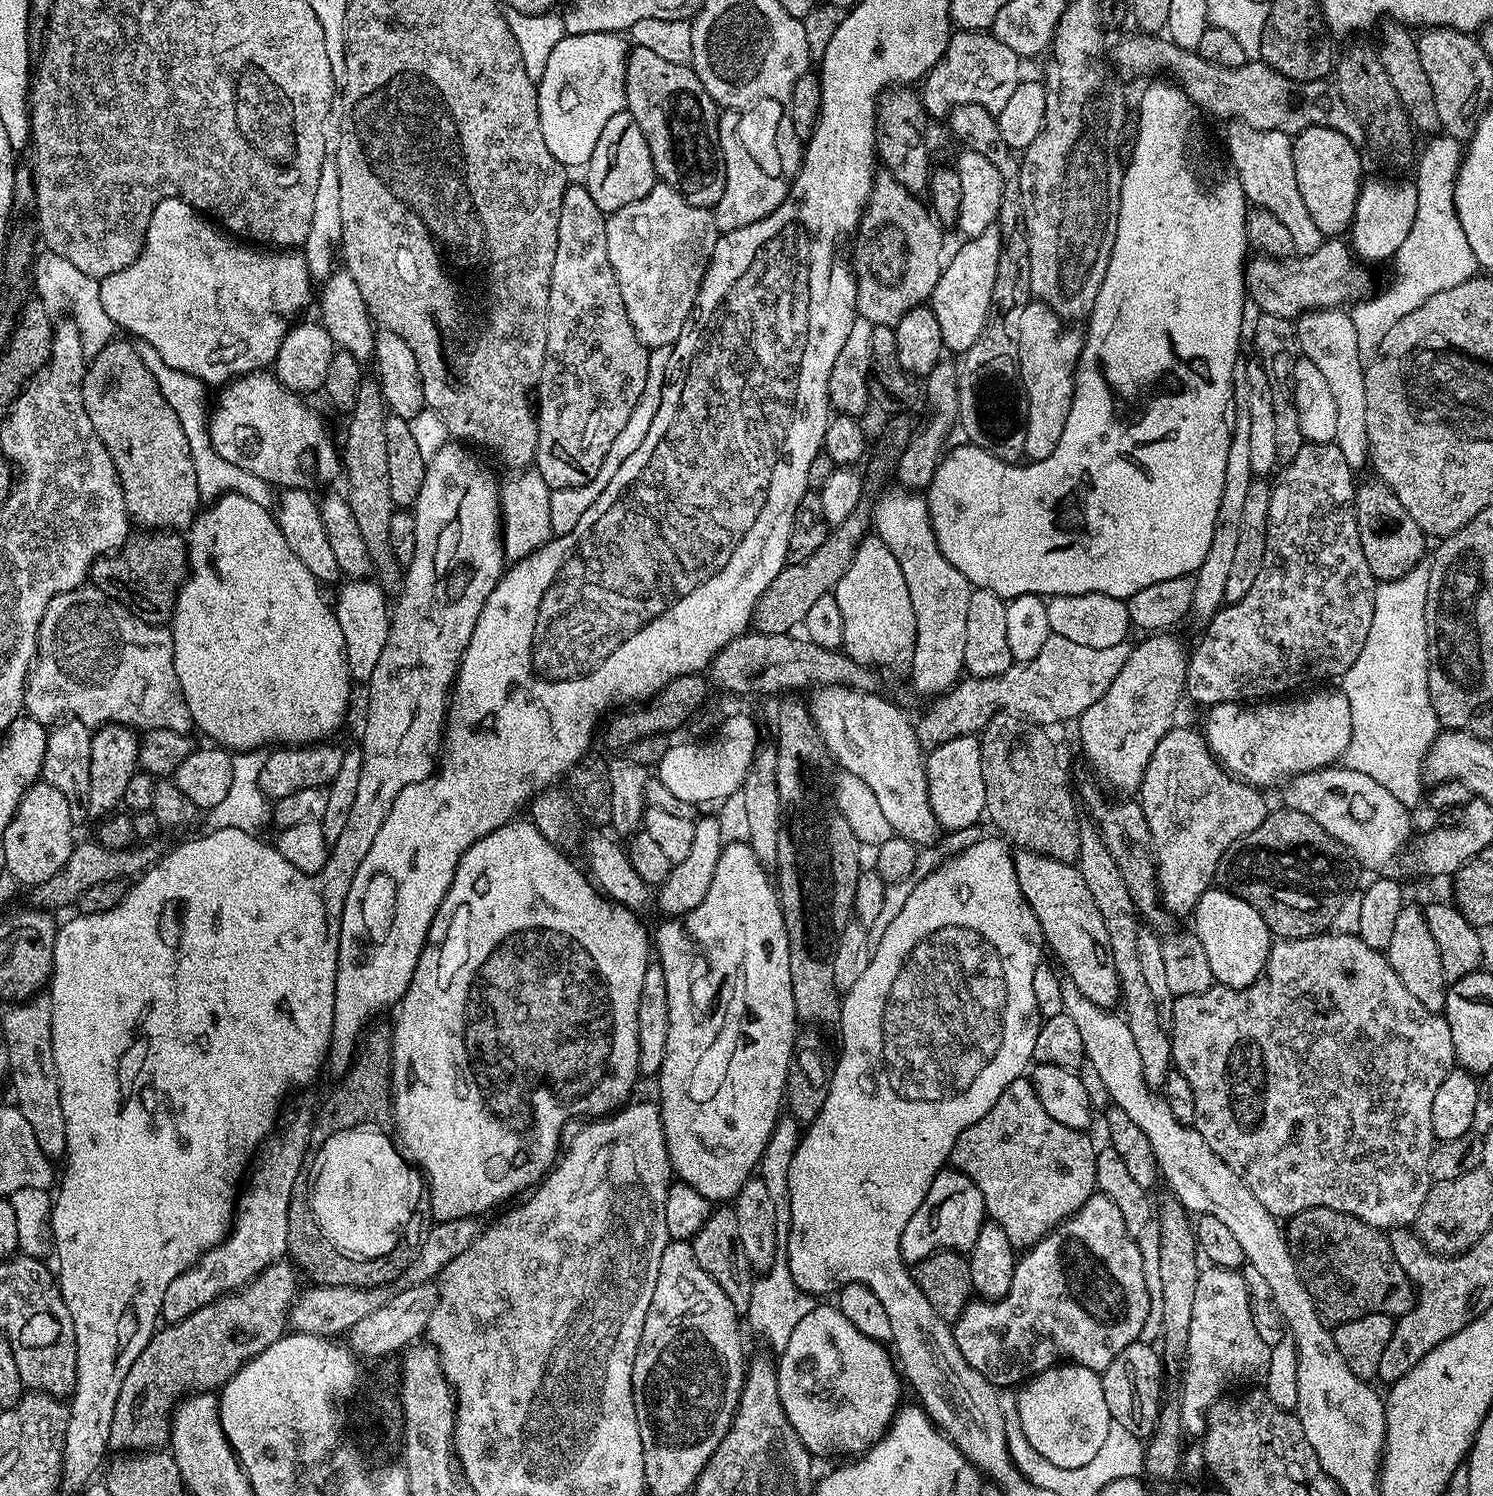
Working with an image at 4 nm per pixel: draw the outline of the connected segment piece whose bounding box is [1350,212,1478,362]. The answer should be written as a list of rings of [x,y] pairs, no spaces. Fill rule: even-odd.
[[[1420,212],[1420,220],[1414,220],[1406,240],[1394,255],[1397,276],[1393,278],[1392,285],[1382,289],[1377,296],[1369,295],[1351,305],[1350,315],[1358,334],[1358,354],[1364,362],[1378,354],[1378,346],[1382,346],[1382,338],[1386,338],[1394,322],[1402,322],[1410,310],[1418,310],[1426,298],[1434,298],[1434,294],[1443,288],[1458,286],[1477,275],[1474,250],[1468,252],[1470,242],[1464,244],[1465,238],[1463,226],[1456,228],[1456,224],[1448,220],[1448,212],[1444,212],[1444,220],[1440,220],[1436,212],[1432,212],[1432,216],[1428,216],[1428,212]]]

